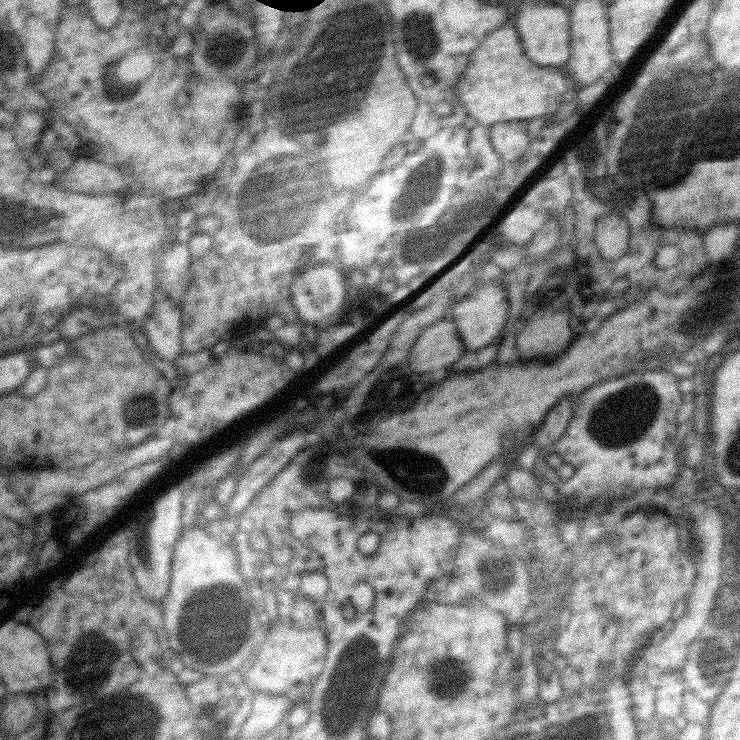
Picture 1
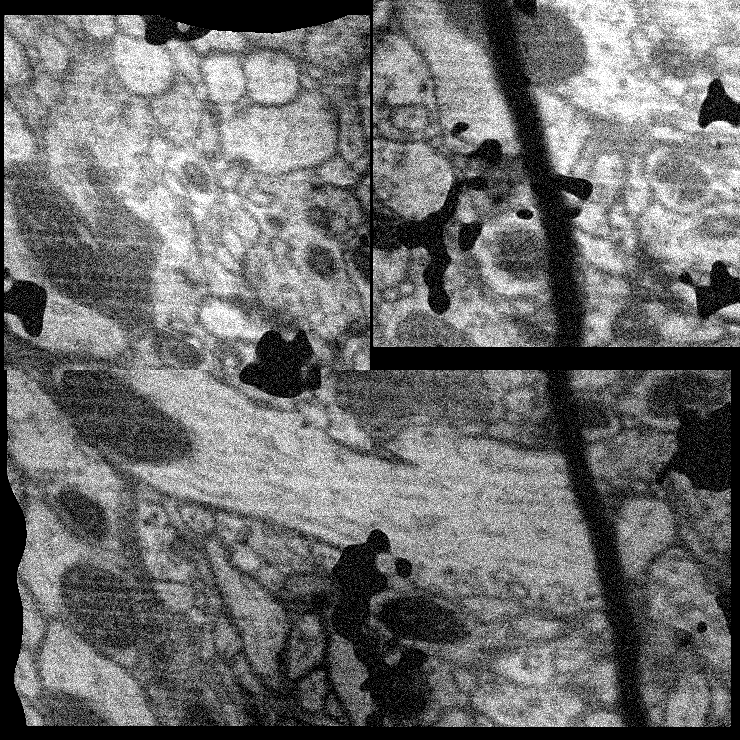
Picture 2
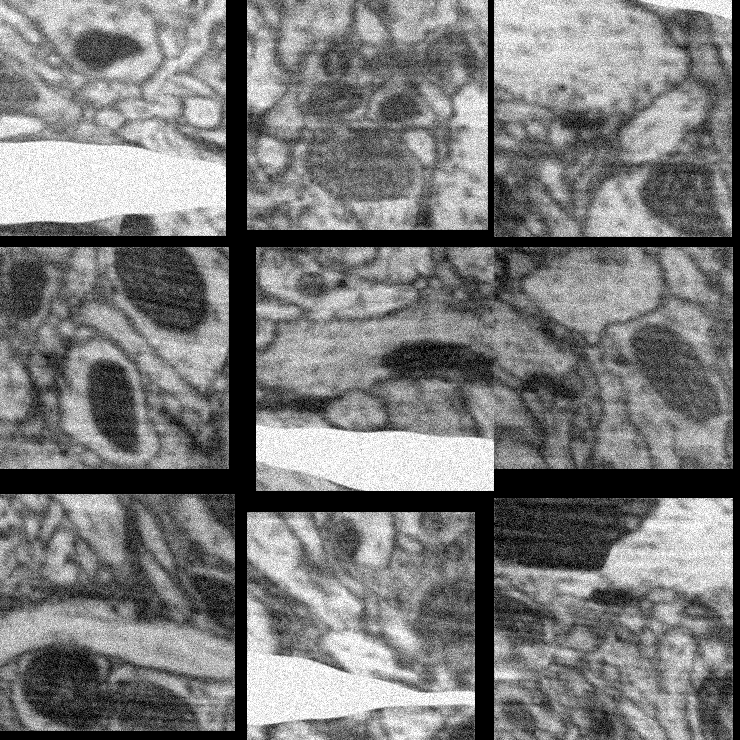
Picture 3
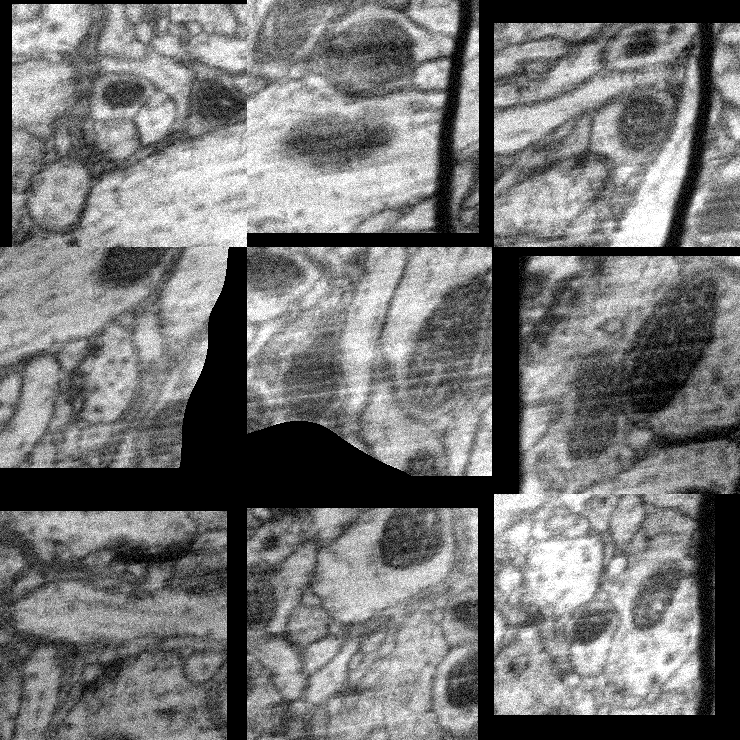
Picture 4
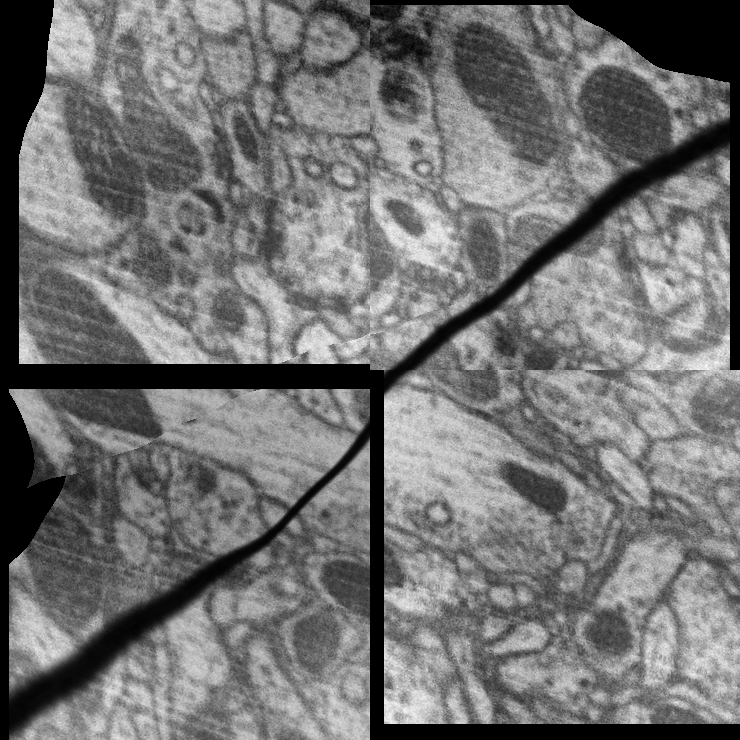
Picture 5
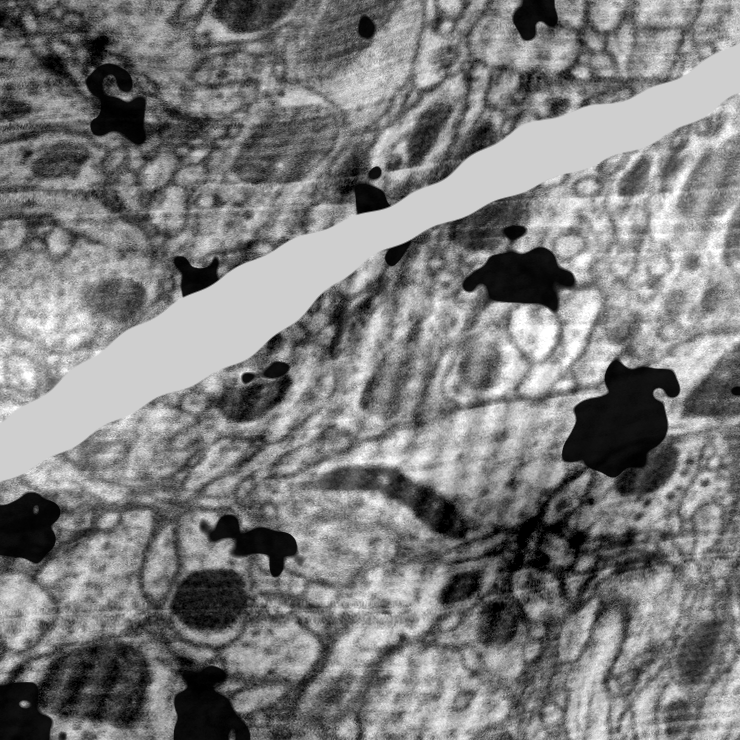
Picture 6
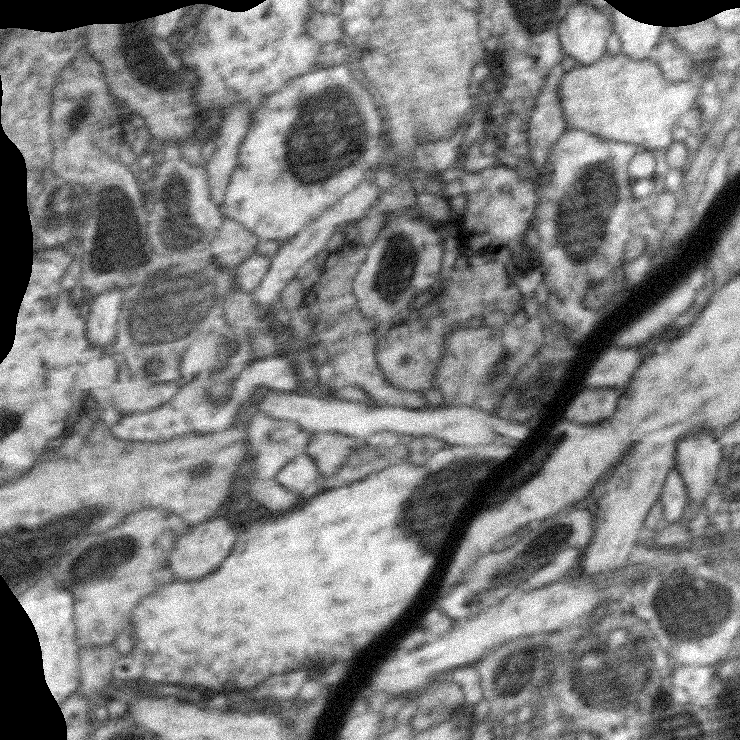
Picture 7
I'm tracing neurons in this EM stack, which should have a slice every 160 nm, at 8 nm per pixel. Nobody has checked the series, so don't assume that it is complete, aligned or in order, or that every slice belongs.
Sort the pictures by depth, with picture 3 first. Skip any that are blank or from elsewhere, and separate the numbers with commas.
3, 7, 4, 2, 5, 6, 1

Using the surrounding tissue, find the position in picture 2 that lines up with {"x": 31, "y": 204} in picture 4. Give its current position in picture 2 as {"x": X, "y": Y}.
{"x": 680, "y": 512}

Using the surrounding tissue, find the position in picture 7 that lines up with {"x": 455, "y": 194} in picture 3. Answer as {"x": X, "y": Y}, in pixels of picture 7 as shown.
{"x": 88, "y": 358}

